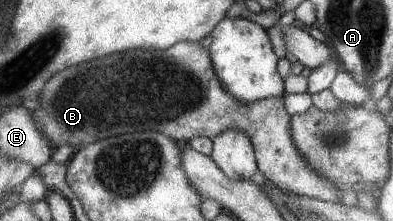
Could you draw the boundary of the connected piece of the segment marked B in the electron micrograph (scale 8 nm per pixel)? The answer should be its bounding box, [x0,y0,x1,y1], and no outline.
[30,42,340,202]

